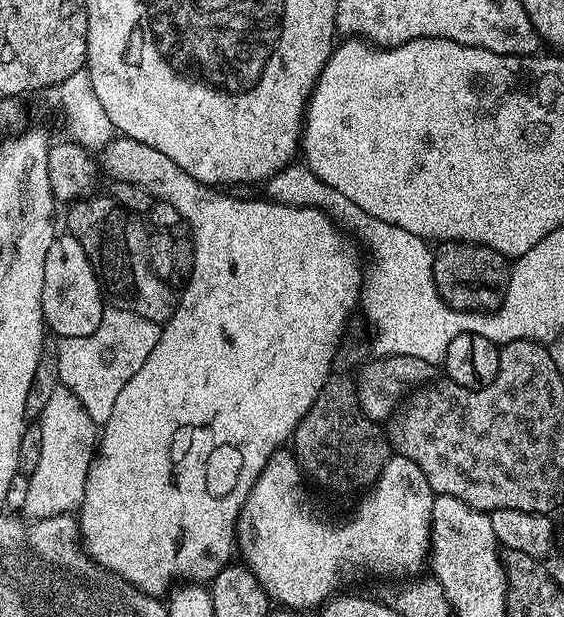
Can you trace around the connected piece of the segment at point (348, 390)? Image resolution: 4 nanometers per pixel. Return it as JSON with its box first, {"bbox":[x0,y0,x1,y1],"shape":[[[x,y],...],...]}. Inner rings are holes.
{"bbox":[293,376,393,494],"shape":[[[332,376],[321,388],[313,408],[301,420],[293,435],[293,453],[308,479],[339,494],[355,494],[375,485],[385,464],[393,457],[384,427],[366,418],[359,406],[359,391],[354,377]]]}

